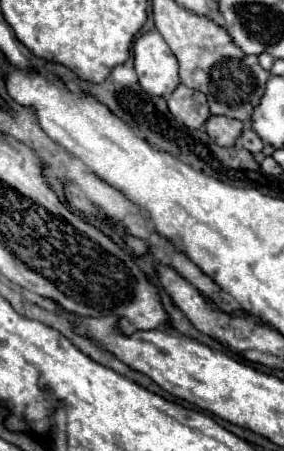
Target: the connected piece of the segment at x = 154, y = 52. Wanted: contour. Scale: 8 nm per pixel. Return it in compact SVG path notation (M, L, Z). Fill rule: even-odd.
M157 31L139 35L133 43L139 85L149 95L169 95L179 85L177 59Z

